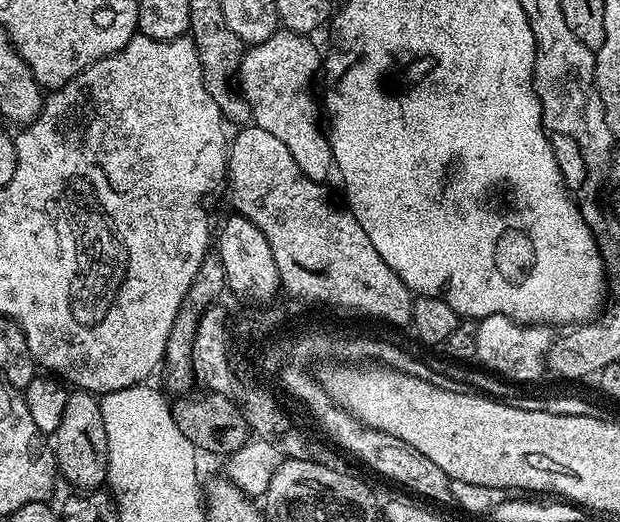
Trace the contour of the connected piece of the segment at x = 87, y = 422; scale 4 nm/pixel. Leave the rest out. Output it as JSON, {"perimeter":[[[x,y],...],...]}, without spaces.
{"perimeter":[[[74,390],[64,402],[64,414],[60,414],[60,426],[52,433],[52,451],[57,471],[71,484],[71,489],[92,492],[106,484],[108,474],[108,434],[104,434],[104,414],[99,397],[92,392]]]}

